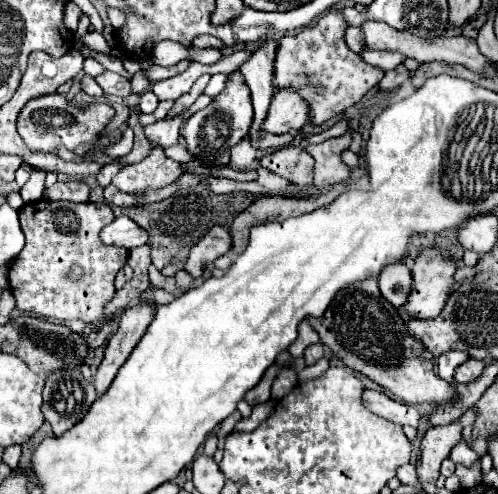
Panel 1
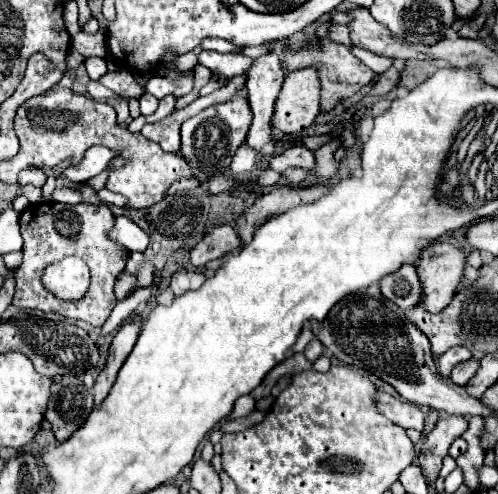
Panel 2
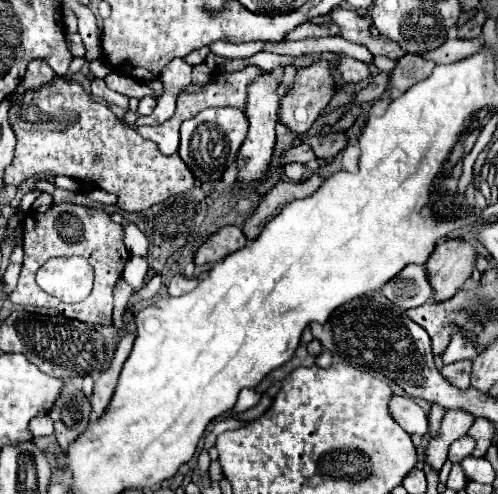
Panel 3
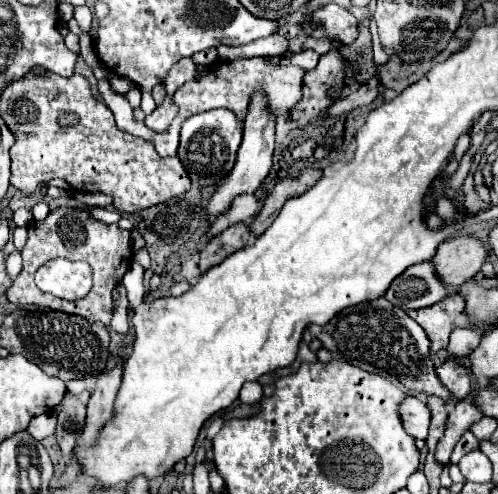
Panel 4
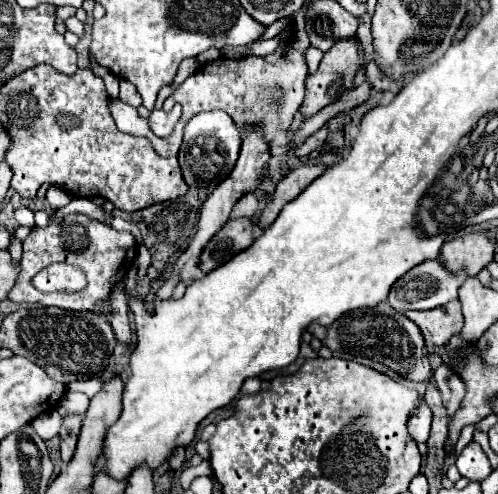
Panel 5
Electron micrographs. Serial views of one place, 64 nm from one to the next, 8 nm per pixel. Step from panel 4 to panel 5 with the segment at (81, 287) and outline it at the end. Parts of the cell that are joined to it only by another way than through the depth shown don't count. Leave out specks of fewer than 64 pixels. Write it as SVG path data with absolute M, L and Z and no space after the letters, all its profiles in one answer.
M56 262L46 266L42 272L36 274L34 286L40 292L80 292L88 284L86 274L82 268L66 264L66 262Z

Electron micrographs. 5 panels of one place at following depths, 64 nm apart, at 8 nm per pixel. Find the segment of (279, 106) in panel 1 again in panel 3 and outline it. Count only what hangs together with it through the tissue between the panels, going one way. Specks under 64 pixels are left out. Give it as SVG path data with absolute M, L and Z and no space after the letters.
M318 60L308 68L298 68L294 82L288 86L288 92L280 100L278 122L296 134L306 134L308 128L314 124L314 120L322 114L322 110L332 100L334 88L336 88L334 72L332 72L332 68L328 68L326 60Z

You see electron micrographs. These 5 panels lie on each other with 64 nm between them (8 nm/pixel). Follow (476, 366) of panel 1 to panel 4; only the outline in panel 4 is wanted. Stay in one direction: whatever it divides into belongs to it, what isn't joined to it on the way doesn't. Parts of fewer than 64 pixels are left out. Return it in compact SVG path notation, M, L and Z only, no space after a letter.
M446 360L440 368L436 368L442 384L446 384L446 388L456 396L456 400L452 404L456 404L458 400L466 398L470 392L470 372L466 368L466 364L456 362L456 360Z

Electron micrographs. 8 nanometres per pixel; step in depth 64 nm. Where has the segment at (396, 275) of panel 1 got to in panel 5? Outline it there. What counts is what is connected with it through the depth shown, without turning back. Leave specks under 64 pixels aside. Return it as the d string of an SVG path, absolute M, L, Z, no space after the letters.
M428 260L424 264L418 264L416 268L412 268L412 272L406 272L400 280L396 280L396 284L390 288L388 302L392 304L392 308L396 308L400 312L438 308L438 306L444 306L450 300L458 298L458 288L462 286L464 280L466 280L466 274L450 274L440 264L440 260Z

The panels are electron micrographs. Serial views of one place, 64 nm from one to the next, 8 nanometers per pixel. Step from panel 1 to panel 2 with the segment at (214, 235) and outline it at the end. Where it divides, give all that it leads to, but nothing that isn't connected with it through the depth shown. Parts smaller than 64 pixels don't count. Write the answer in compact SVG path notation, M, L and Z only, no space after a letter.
M218 226L190 250L190 264L194 268L202 268L212 258L222 258L236 248L240 248L236 230L232 226Z

